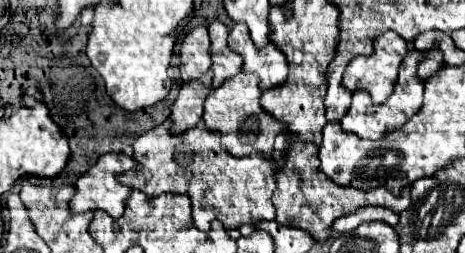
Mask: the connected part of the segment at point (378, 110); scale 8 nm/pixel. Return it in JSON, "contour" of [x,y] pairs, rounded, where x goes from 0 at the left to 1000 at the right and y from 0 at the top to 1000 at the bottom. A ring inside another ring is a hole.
{"contour":[[[884,194],[867,249],[858,257],[858,312],[854,312],[854,336],[849,336],[849,360],[845,375],[819,407],[819,415],[806,415],[798,407],[798,375],[789,375],[789,360],[763,360],[759,368],[759,399],[755,399],[755,423],[746,439],[746,455],[733,470],[733,502],[738,518],[751,518],[751,526],[763,526],[768,542],[776,549],[819,549],[828,542],[832,526],[858,510],[867,486],[875,486],[905,423],[905,399],[910,399],[910,344],[914,344],[914,320],[897,296],[897,273],[901,257],[914,241],[914,209],[910,202],[897,202],[897,194]]]}

